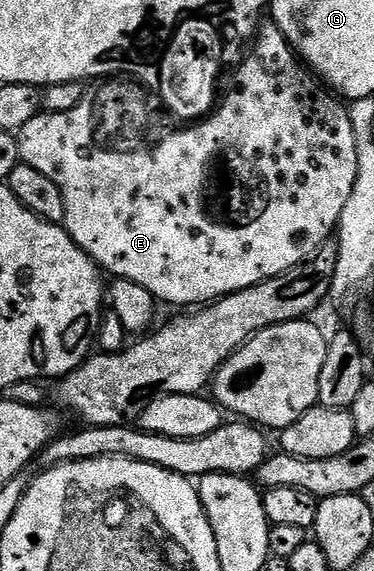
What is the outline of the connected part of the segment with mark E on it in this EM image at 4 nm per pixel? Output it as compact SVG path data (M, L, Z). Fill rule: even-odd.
M273 23L266 24L258 26L255 48L245 59L245 63L240 65L239 74L235 76L234 88L223 98L213 117L206 120L202 129L169 135L161 143L160 149L147 157L114 157L111 153L99 153L99 149L91 145L91 129L87 126L87 116L91 114L91 108L89 103L81 99L76 100L72 109L51 111L55 113L40 112L38 117L29 119L29 123L25 123L25 127L17 134L22 164L37 167L41 175L49 175L49 179L57 183L65 199L65 215L61 224L73 239L73 243L84 249L95 260L100 270L108 274L111 272L112 278L124 277L133 283L141 283L145 291L155 296L156 302L168 301L171 305L202 307L218 298L226 297L228 293L260 285L262 281L273 279L297 267L328 244L330 237L327 236L336 232L341 211L345 211L345 203L349 203L349 195L353 195L353 187L357 183L357 143L348 106L338 96L328 92L308 72L304 62L297 56L279 28Z

